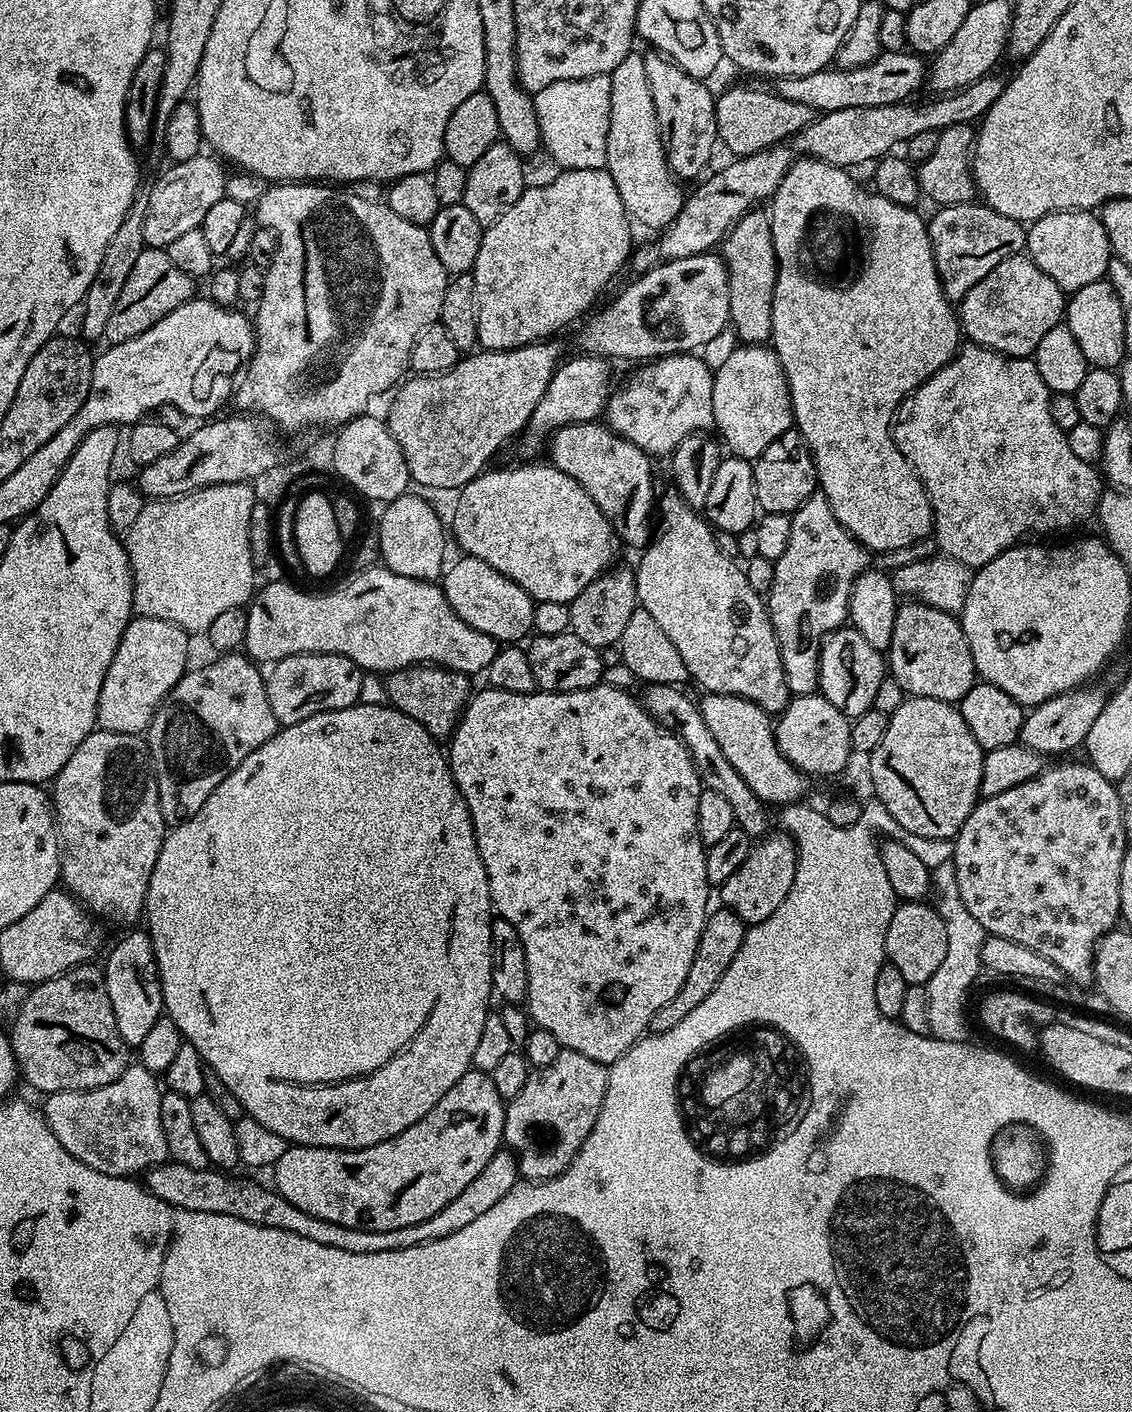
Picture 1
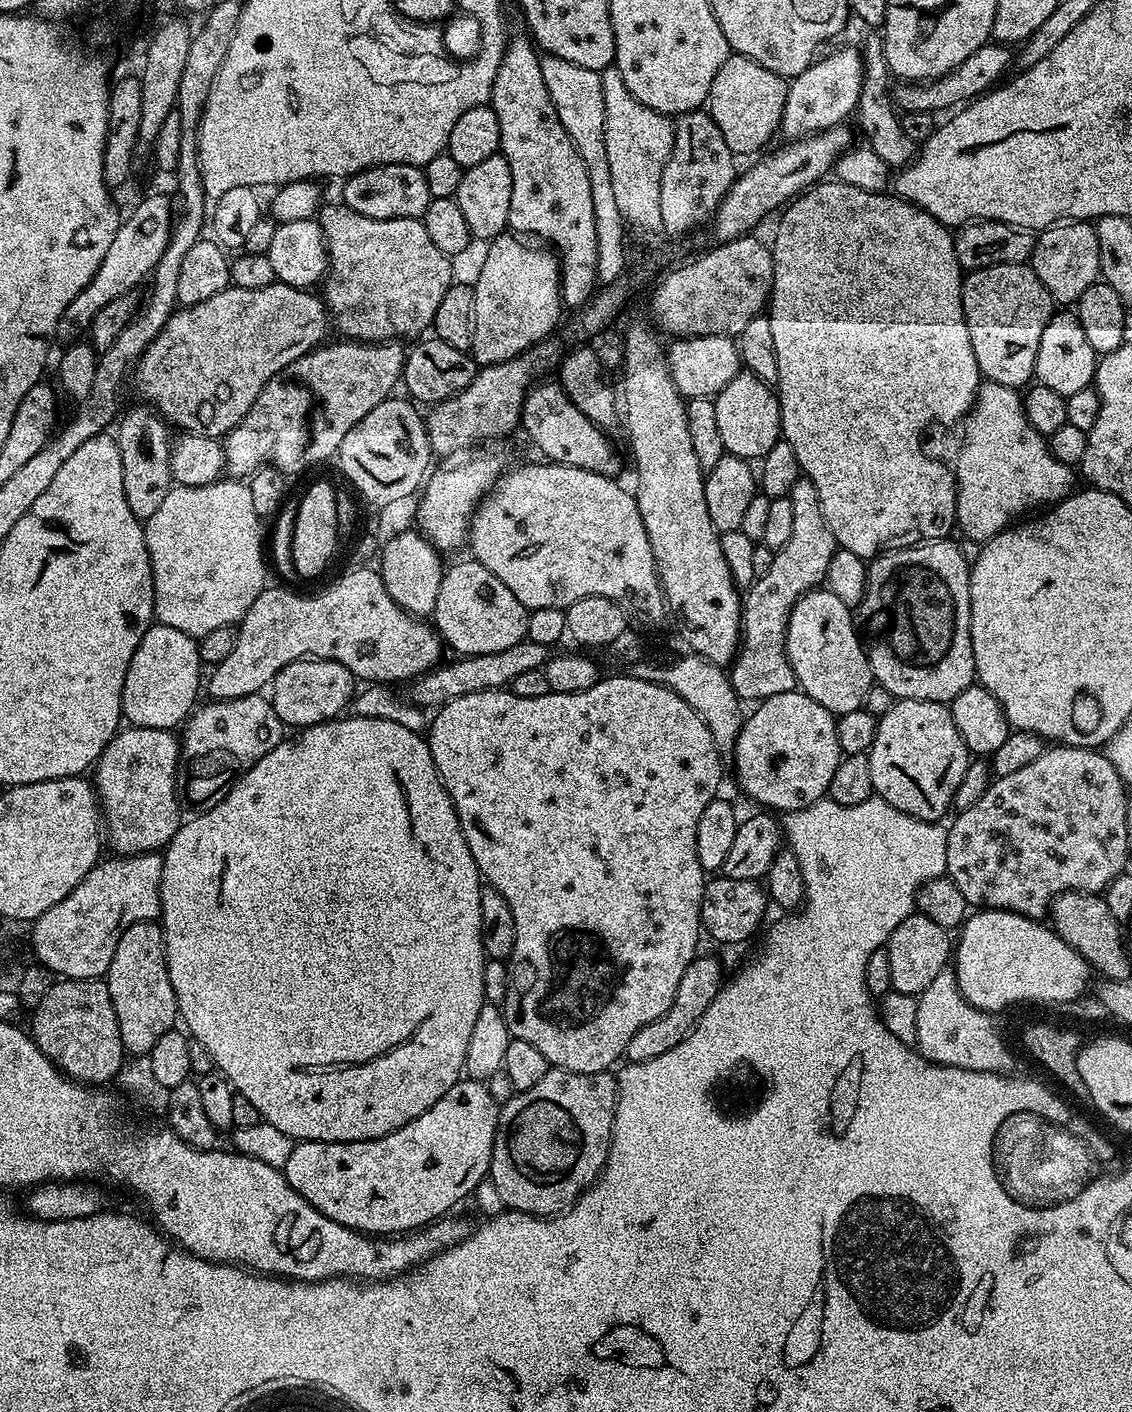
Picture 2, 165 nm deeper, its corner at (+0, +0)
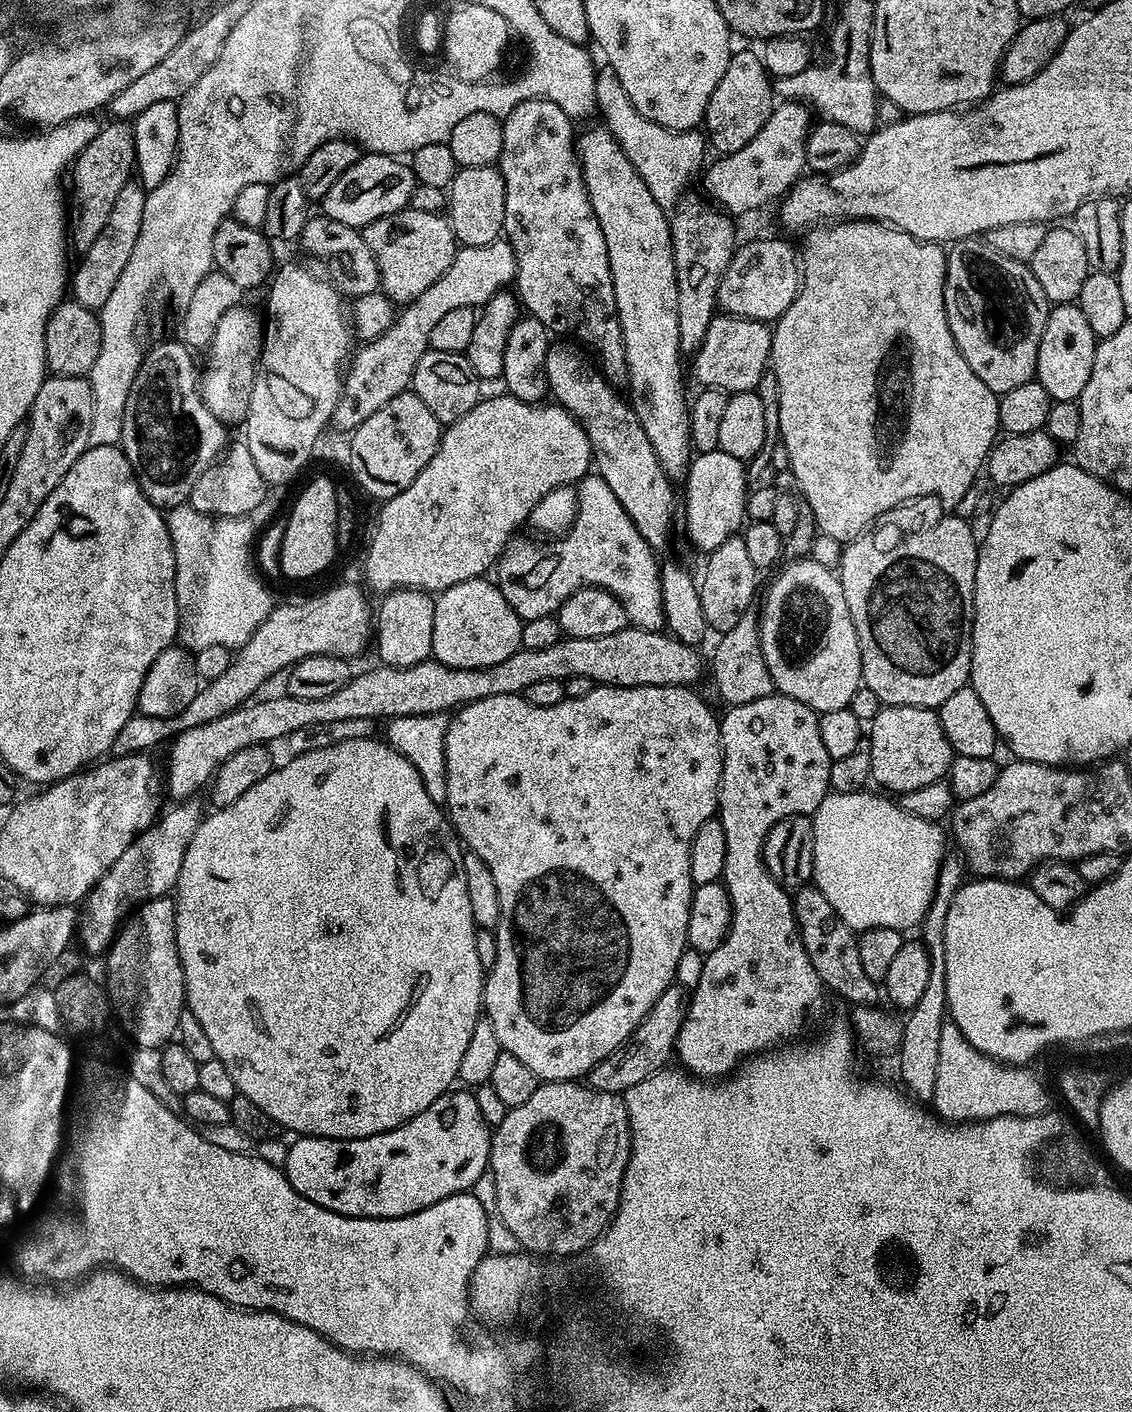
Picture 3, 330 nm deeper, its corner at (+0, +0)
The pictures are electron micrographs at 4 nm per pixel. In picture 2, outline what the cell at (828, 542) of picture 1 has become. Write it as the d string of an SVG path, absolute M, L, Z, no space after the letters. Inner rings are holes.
M801 475L800 480L794 482L794 486L788 491L787 497L794 517L790 542L786 542L786 546L778 549L770 562L770 570L766 570L766 574L756 577L751 588L747 589L742 596L740 646L735 660L730 665L732 685L741 702L748 702L748 700L759 702L766 698L774 698L774 694L797 691L796 676L792 673L792 667L788 664L788 655L786 654L788 619L796 603L807 592L819 589L827 581L830 558L834 558L834 554L838 551L834 534L830 534L830 526L826 526L826 518L822 518L820 499L810 482L810 478Z

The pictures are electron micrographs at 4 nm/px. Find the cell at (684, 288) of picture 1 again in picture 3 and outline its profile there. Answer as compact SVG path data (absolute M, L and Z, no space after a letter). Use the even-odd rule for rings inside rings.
M752 240L749 244L741 243L732 255L730 266L724 272L720 289L716 295L716 303L721 313L729 316L741 316L751 320L775 322L780 319L794 302L802 287L802 264L798 252L784 240Z

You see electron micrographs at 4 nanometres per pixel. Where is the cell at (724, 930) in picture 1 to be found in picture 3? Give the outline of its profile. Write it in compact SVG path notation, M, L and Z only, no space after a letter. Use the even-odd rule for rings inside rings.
M673 982L666 990L662 990L662 998L650 1006L650 1014L642 1018L642 1022L634 1030L631 1040L624 1044L614 1054L610 1054L598 1066L588 1073L586 1080L589 1085L603 1092L622 1094L630 1090L630 1086L638 1086L642 1078L650 1078L655 1072L661 1071L669 1059L673 1059L676 1051L678 1030L682 1030L682 1022L686 1022L688 1013L689 989Z

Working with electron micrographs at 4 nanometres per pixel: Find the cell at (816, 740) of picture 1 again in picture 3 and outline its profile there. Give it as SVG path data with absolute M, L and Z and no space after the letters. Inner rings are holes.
M773 694L766 698L758 698L758 702L746 702L727 709L728 713L720 720L720 747L724 750L724 769L720 779L720 799L718 801L718 819L722 822L722 830L726 830L726 866L722 883L730 894L732 903L732 925L718 950L707 953L702 966L702 979L691 993L688 1001L686 1022L682 1022L682 1030L678 1030L676 1039L675 1059L680 1059L679 1067L696 1078L724 1078L736 1071L738 1065L757 1055L763 1054L785 1042L795 1041L811 1024L816 1024L824 1016L824 996L826 989L824 983L818 978L814 966L810 966L810 958L806 958L806 946L802 946L800 931L796 925L796 915L792 909L792 896L779 880L775 880L764 864L764 839L766 834L782 818L791 816L811 816L824 796L829 795L828 779L832 759L826 754L826 746L822 746L822 738L818 735L819 715L813 708L798 702L789 696Z

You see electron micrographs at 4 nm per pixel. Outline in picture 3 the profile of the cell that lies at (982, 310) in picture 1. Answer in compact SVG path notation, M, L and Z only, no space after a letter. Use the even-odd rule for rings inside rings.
M980 238L957 240L946 255L946 318L962 358L970 362L970 370L997 394L1033 379L1050 305L1031 267L998 254Z

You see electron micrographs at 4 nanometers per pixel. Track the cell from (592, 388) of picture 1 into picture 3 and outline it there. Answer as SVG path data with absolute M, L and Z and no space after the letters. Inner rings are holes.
M717 314L712 317L710 326L706 330L706 338L696 355L691 357L690 372L696 375L697 385L706 388L717 388L729 394L733 392L750 392L759 386L759 379L769 371L772 359L772 328L765 321L751 320L741 316Z

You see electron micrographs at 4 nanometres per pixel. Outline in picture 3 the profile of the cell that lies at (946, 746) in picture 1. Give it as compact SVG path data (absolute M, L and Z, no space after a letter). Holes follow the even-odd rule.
M897 704L881 707L878 718L870 721L870 758L872 780L889 788L884 789L889 793L899 794L945 779L954 753L933 709Z

